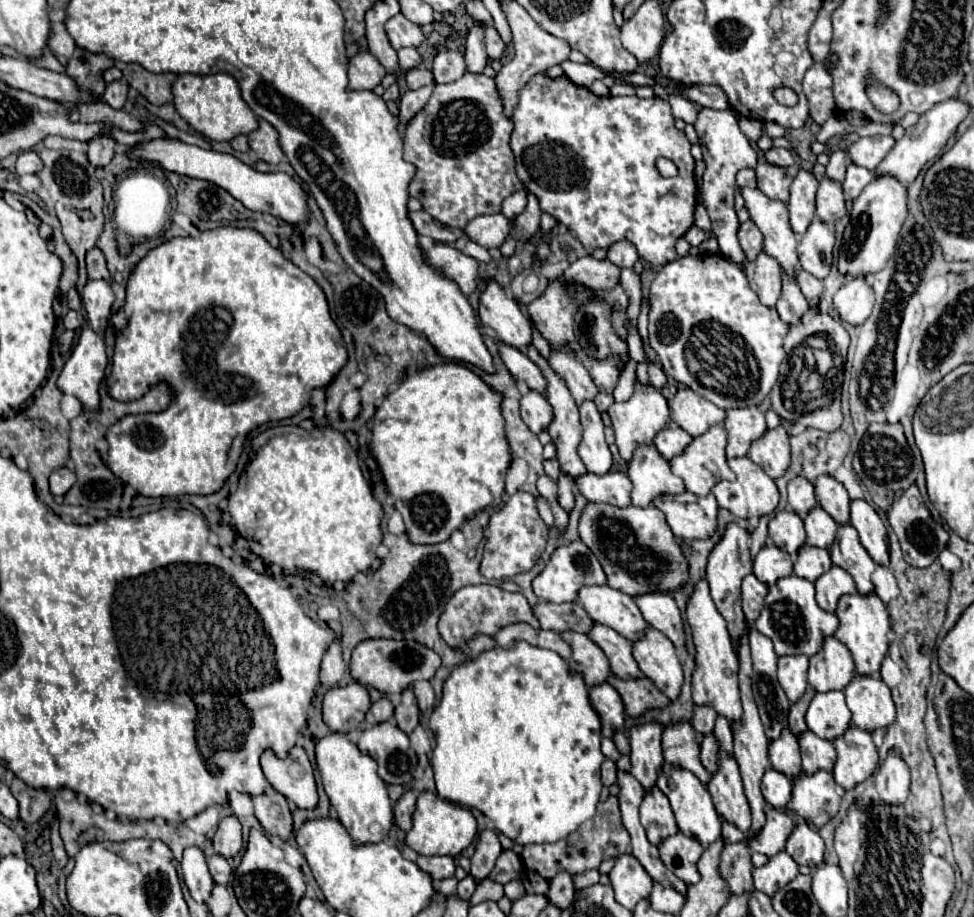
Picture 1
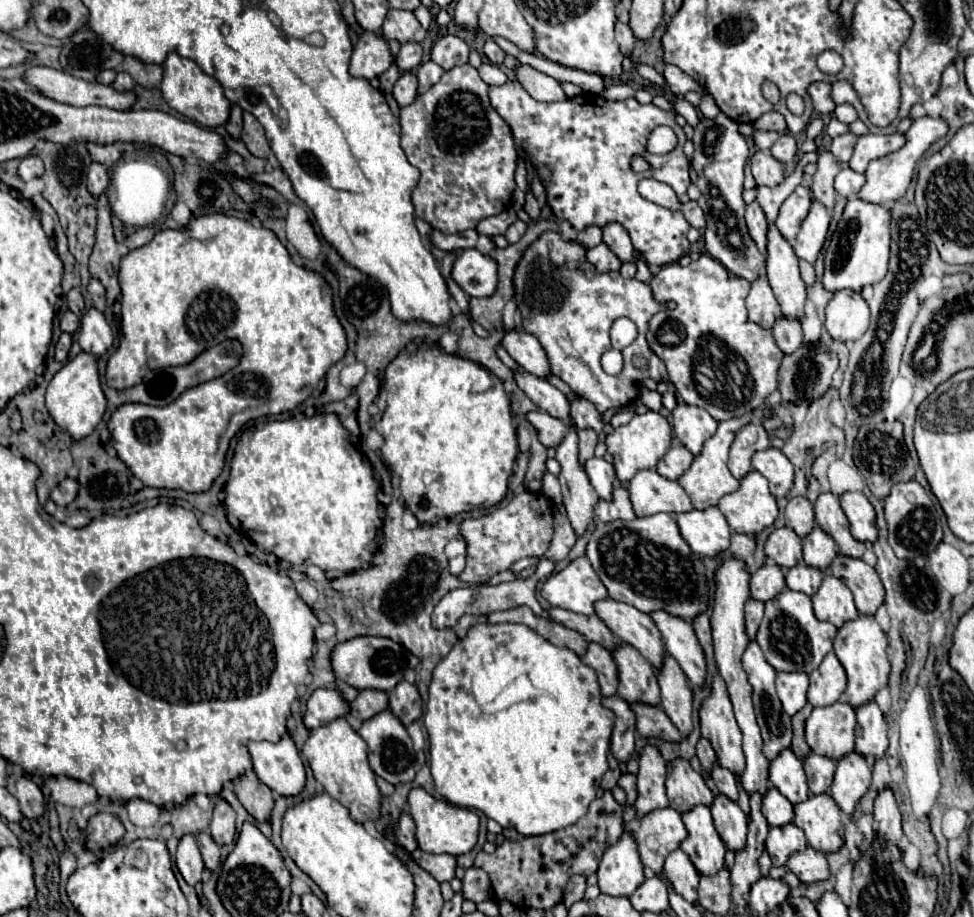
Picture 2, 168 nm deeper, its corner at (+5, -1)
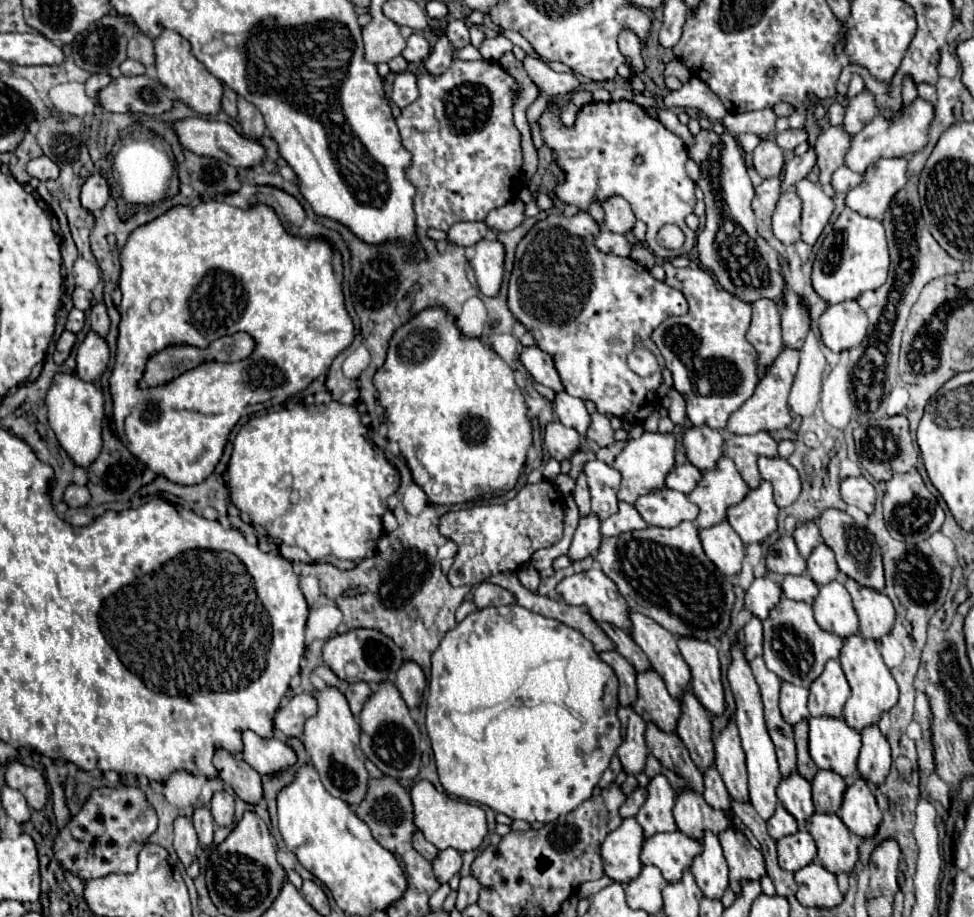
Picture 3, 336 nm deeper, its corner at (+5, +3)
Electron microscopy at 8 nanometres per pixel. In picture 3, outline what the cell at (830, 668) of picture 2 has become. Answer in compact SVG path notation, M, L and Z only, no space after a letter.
M828 661L824 673L810 685L808 711L812 717L842 717L850 685L838 661Z

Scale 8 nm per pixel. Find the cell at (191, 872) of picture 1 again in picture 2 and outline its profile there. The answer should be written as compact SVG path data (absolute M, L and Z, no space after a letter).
M184 835L178 843L178 851L176 851L176 867L182 873L184 881L188 885L196 885L202 881L202 873L204 873L204 863L196 845L196 839L192 835Z

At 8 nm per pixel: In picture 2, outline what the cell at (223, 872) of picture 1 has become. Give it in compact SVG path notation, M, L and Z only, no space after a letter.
M206 831L200 833L196 839L198 839L198 847L200 847L206 869L216 871L220 867L220 847L212 841L212 837Z

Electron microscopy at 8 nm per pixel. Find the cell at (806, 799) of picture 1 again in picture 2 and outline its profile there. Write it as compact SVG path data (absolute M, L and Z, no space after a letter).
M828 793L810 795L810 799L796 803L794 823L806 833L808 845L822 853L838 849L844 841L842 809Z

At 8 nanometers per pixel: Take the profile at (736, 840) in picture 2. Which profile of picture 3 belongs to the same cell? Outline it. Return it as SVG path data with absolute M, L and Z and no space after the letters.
M726 829L718 835L724 849L724 857L730 867L730 889L738 897L744 881L760 881L766 875L766 863L760 851L756 851L744 833Z

